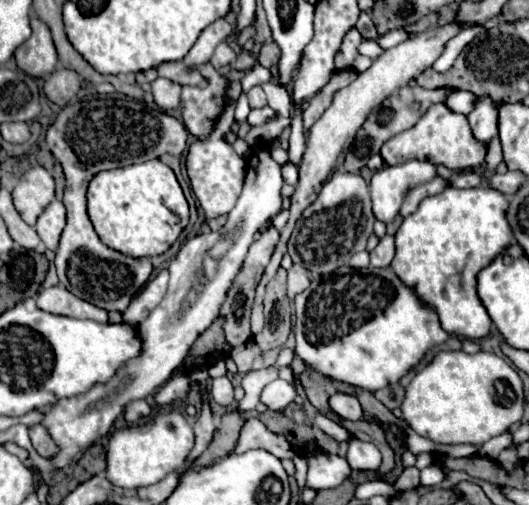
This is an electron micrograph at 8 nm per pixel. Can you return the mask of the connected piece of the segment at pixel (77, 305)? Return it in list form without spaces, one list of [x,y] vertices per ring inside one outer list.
[[[52,286],[52,288],[44,288],[38,298],[36,304],[40,310],[46,310],[50,314],[60,314],[60,316],[70,316],[70,318],[90,318],[96,322],[108,322],[108,312],[80,300],[78,296],[74,296],[72,292],[68,292],[62,286]]]

